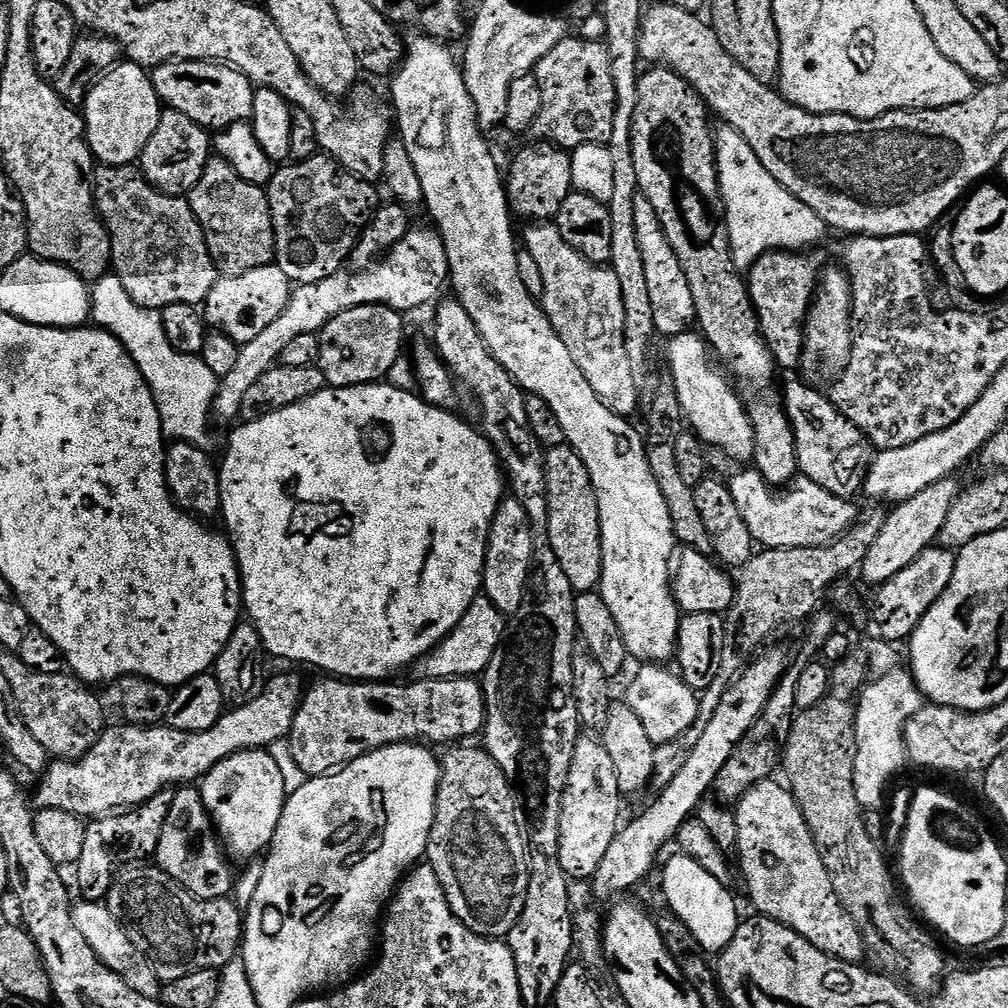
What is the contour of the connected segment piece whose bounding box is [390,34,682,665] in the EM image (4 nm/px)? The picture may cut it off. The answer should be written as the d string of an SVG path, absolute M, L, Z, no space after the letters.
M423 34L415 38L417 40L407 41L406 59L391 81L390 104L399 131L400 128L404 131L402 141L414 162L418 182L422 182L423 207L428 208L429 214L436 219L435 227L444 240L450 284L456 287L455 299L460 300L466 314L474 318L474 326L478 326L494 358L502 362L504 369L525 393L550 402L550 410L554 410L554 414L558 414L558 422L562 422L565 441L572 445L582 462L586 462L600 515L602 578L599 594L610 614L614 614L618 630L622 630L622 642L626 642L629 657L633 661L663 665L673 659L682 615L676 595L672 593L678 541L670 522L670 510L666 510L666 498L662 498L662 490L658 490L658 482L654 482L654 474L650 470L645 437L641 429L639 432L632 425L631 419L614 414L596 397L594 386L586 382L586 374L578 370L574 354L570 354L570 350L566 350L566 342L558 338L541 301L522 286L516 257L518 236L512 233L514 216L508 207L506 180L476 120L476 107L470 98L470 90L466 90L464 69L457 57L456 60L452 57L447 43Z

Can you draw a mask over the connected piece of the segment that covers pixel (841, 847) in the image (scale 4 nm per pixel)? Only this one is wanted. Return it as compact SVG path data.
M829 698L827 700L823 700L821 704L818 706L814 706L810 710L806 710L805 712L800 712L799 715L793 719L792 722L792 729L790 730L790 738L786 742L786 746L782 749L782 772L785 772L786 775L788 775L788 780L786 779L787 787L790 789L792 797L795 798L795 800L798 802L798 806L802 810L802 814L806 818L806 822L808 823L808 829L810 830L810 834L814 838L814 842L818 846L818 850L822 854L822 862L826 866L826 870L830 874L830 882L834 882L834 886L836 887L836 893L838 894L838 898L842 902L842 906L846 906L846 910L849 914L854 918L854 922L858 926L858 930L860 933L864 936L864 947L867 949L867 951L870 953L870 956L873 956L874 959L877 960L878 963L881 964L879 967L883 969L885 973L891 974L893 977L899 978L909 989L915 990L917 993L920 992L928 992L933 988L933 990L939 989L941 987L942 981L946 975L946 969L944 969L944 956L942 953L939 952L938 949L936 949L936 944L934 941L931 940L930 937L927 936L926 933L923 932L922 929L919 928L918 925L915 924L912 920L907 920L906 917L903 916L904 908L902 905L900 905L900 900L898 897L896 897L896 884L897 881L894 879L892 881L892 876L890 873L888 873L888 864L886 861L884 861L884 856L882 853L880 853L880 847L881 845L877 843L877 841L874 841L870 838L870 834L866 834L866 826L864 825L864 812L861 809L860 803L858 802L858 798L854 794L854 758L856 757L856 710L855 707L851 703L847 704L844 700L835 700L835 698Z

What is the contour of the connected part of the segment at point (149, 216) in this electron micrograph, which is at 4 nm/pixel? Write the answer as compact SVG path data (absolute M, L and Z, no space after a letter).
M105 165L93 175L96 194L96 210L103 220L110 246L112 247L111 271L126 286L126 294L138 302L140 308L174 306L174 302L203 305L218 279L216 263L206 246L206 238L191 204L184 196L169 196L145 180L143 173L135 165Z

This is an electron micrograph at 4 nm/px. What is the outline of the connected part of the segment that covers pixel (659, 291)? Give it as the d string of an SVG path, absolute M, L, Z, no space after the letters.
M637 194L634 198L634 231L638 233L638 250L642 250L642 266L646 266L646 282L650 286L650 302L654 305L654 326L661 337L671 338L683 332L693 331L697 323L694 294L690 294L690 282L686 282L686 274L678 262L678 254L674 254L674 246L666 238L662 230L662 222L658 222L658 213L644 196Z

